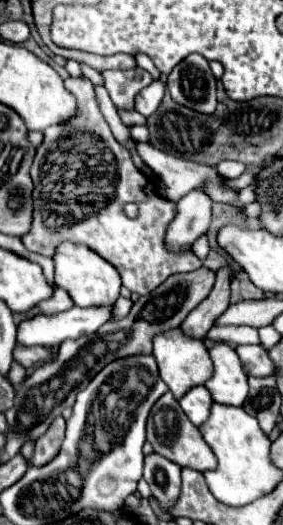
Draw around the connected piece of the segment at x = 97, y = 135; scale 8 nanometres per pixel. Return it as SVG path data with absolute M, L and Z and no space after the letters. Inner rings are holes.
M73 79L65 81L69 93L77 99L77 115L73 115L67 123L47 127L43 131L43 143L35 151L35 161L31 165L31 179L33 179L33 227L23 237L23 245L39 255L53 257L55 245L59 241L75 241L83 243L103 259L107 259L121 275L123 285L137 295L149 295L157 289L167 277L175 273L189 273L203 267L203 261L197 259L193 253L167 253L163 249L163 231L167 229L167 221L175 217L175 203L161 199L155 193L155 183L151 183L131 161L129 151L119 145L97 105L93 83L87 79ZM135 203L139 207L139 217L129 219L123 213L123 205Z

